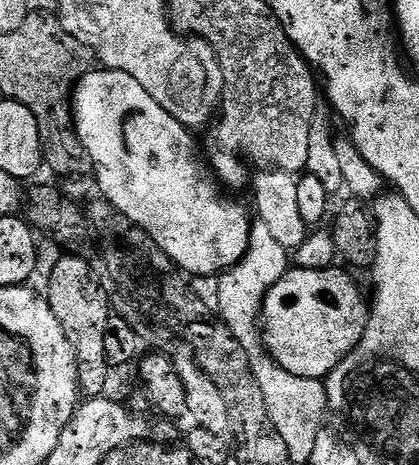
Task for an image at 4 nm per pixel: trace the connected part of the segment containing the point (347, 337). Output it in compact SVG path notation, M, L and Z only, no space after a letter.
M337 266L325 267L323 271L294 267L267 289L262 298L260 339L265 352L280 369L287 370L295 377L325 380L330 372L347 362L345 359L349 351L354 353L358 350L366 328L368 303L362 300L362 291L354 284L353 277L349 275L351 272L338 270Z

